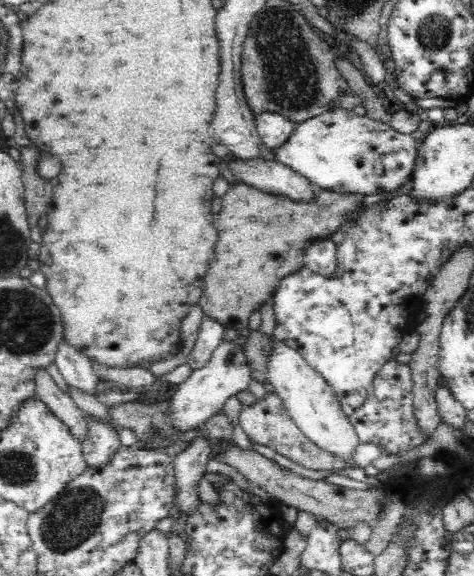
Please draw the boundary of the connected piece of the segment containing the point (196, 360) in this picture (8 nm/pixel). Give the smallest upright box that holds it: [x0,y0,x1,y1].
[187,316,226,369]

